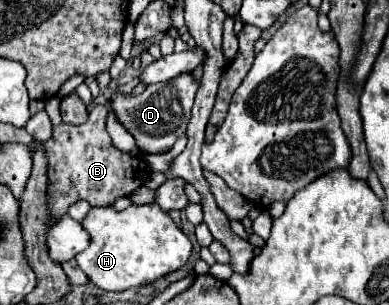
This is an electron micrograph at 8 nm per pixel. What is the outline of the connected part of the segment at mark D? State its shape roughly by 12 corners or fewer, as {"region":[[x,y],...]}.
{"region":[[192,74],[116,92],[110,108],[146,154],[186,134]]}

